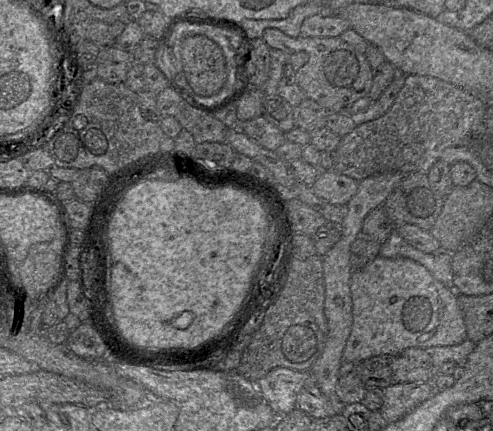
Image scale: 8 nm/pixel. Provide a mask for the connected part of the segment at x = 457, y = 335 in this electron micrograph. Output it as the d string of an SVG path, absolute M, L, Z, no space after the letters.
M381 256L375 257L371 262L359 270L354 270L350 279L350 293L352 299L352 328L349 337L346 341L342 362L362 362L363 360L371 357L383 356L393 357L405 349L415 348L428 348L434 346L451 346L457 345L467 339L466 326L463 318L462 310L459 306L458 294L453 289L440 281L435 279L433 275L420 263L409 258L384 258Z

